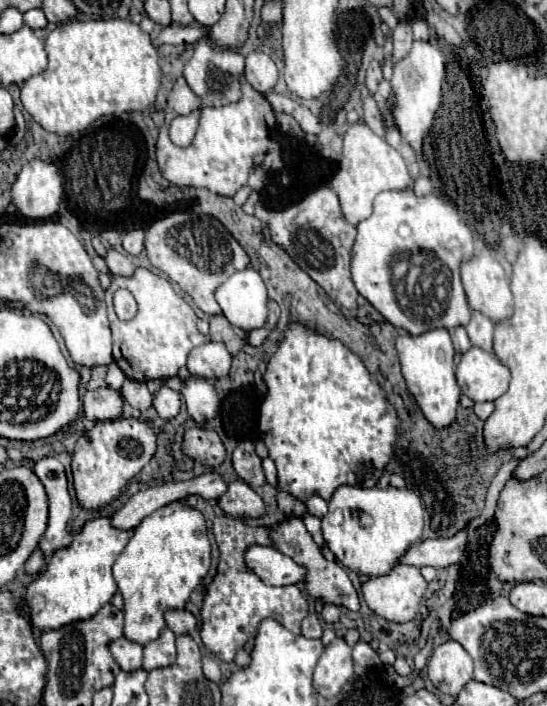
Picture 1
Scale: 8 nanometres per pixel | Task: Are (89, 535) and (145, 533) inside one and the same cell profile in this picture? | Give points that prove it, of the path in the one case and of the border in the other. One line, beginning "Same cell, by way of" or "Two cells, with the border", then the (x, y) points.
Two cells, with the border (118, 592), (112, 568), (119, 555), (123, 552), (123, 549), (127, 546), (129, 539), (132, 537), (132, 532)

